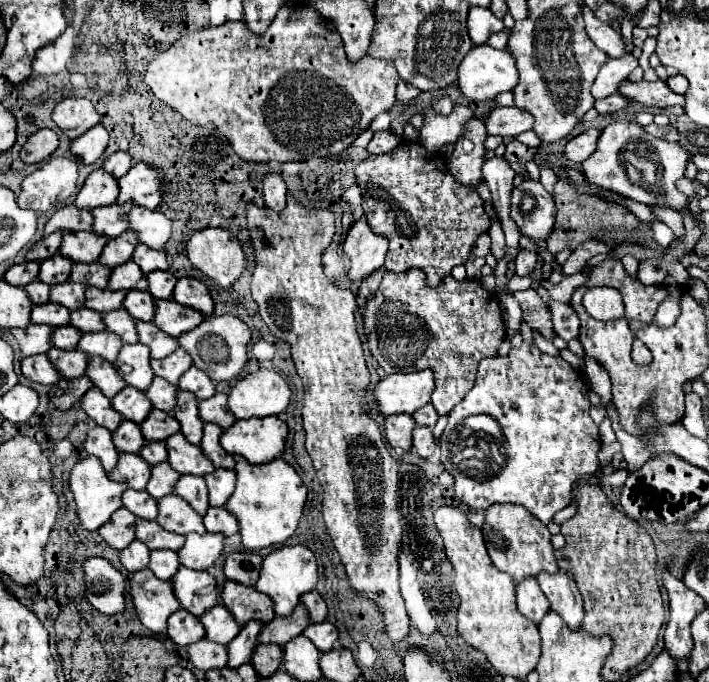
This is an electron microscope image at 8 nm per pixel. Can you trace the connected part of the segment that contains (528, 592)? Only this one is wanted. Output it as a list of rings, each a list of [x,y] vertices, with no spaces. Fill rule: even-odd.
[[[536,576],[524,578],[516,586],[516,596],[518,596],[518,610],[536,624],[544,618],[544,614],[550,608],[550,604],[546,602],[546,596],[542,594],[542,588],[538,586]]]

